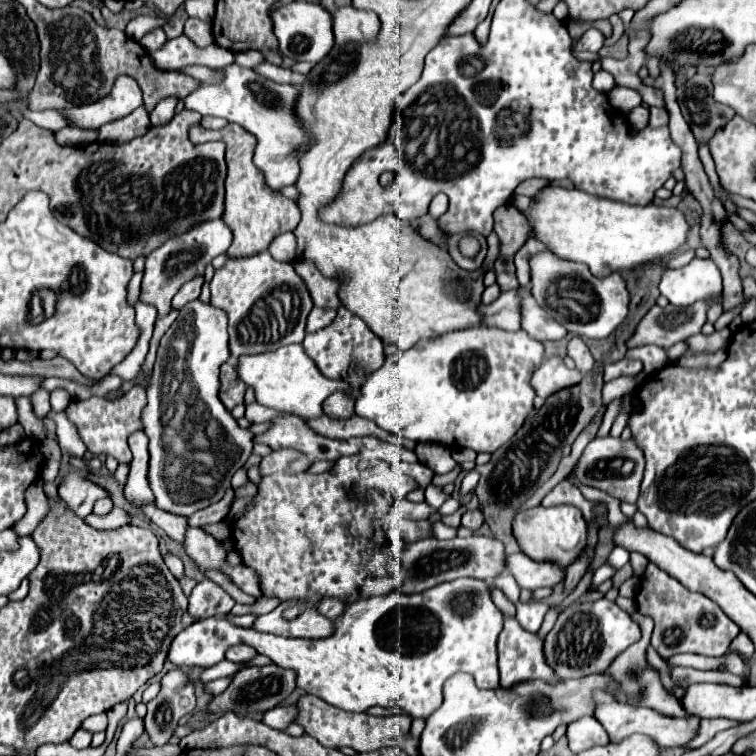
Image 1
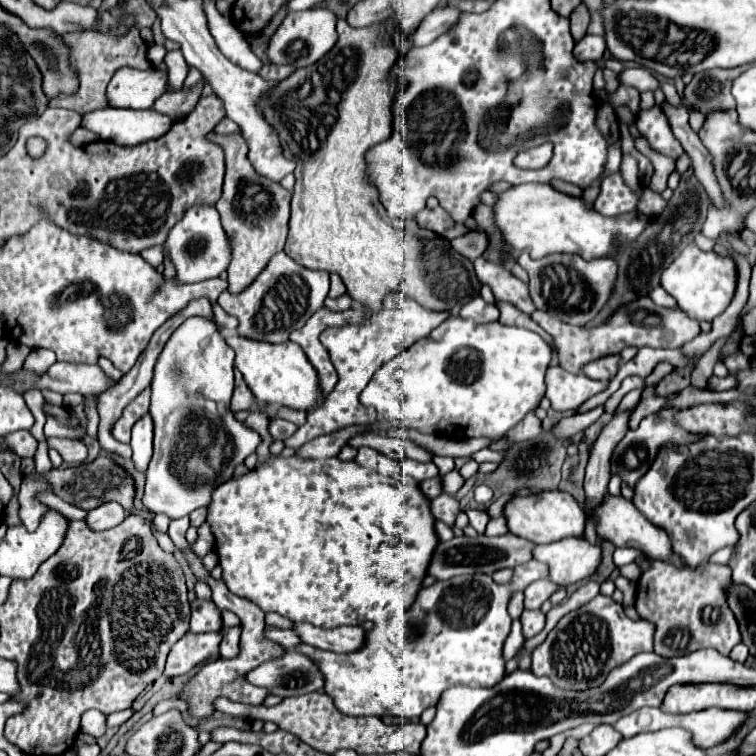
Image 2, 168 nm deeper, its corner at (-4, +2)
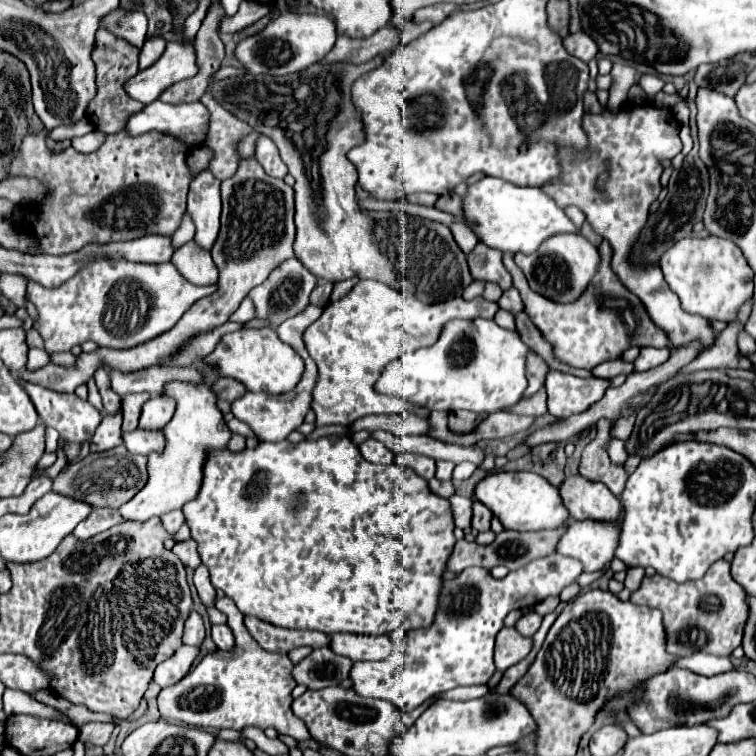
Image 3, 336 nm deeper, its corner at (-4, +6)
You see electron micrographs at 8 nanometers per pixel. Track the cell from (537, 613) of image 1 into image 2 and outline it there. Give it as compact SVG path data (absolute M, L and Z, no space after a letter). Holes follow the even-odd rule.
M524 611L520 615L520 623L522 623L522 633L526 639L538 635L544 629L544 613L542 611Z

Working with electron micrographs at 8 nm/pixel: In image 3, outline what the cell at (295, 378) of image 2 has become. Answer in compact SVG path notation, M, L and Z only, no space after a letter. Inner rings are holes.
M270 327L226 333L216 349L206 357L206 363L216 365L220 377L234 377L242 381L248 391L264 391L270 395L282 395L284 391L292 391L302 379L304 371L302 357L288 343L278 339L276 331Z

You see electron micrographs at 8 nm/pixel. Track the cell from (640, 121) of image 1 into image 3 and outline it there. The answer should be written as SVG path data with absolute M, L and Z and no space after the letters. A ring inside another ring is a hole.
M642 75L638 83L646 91L648 97L654 97L664 87L664 81L660 77L656 77L656 75Z

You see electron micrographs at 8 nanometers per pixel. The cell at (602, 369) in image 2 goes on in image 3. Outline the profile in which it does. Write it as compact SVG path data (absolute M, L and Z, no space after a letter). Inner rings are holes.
M618 357L618 359L610 359L610 361L604 361L598 367L594 367L592 375L594 377L602 377L602 379L612 379L612 377L616 377L620 373L630 375L632 371L634 371L634 365L626 363L622 357Z

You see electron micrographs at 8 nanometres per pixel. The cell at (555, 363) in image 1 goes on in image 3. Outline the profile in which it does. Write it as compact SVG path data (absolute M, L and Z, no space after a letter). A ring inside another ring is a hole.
M550 371L544 383L548 391L548 411L556 419L566 419L574 413L586 411L586 407L599 401L610 387L608 379L580 378L560 371Z

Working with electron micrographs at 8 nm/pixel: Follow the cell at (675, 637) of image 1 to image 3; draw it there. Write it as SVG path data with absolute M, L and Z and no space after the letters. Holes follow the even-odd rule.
M726 559L716 561L702 579L676 583L662 575L644 577L638 591L632 593L634 605L656 607L664 615L666 651L672 655L692 655L694 651L706 651L714 655L730 655L742 643L742 631L748 617L746 591L732 579L730 563Z

